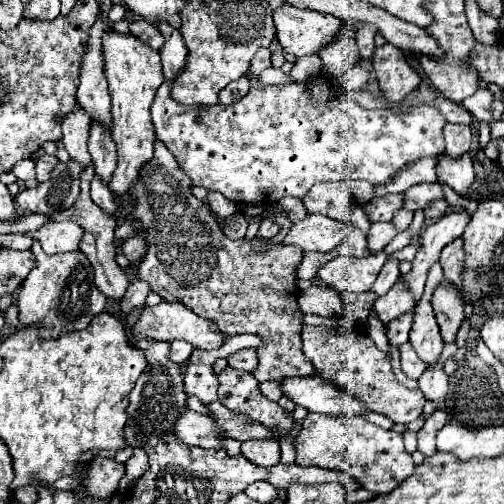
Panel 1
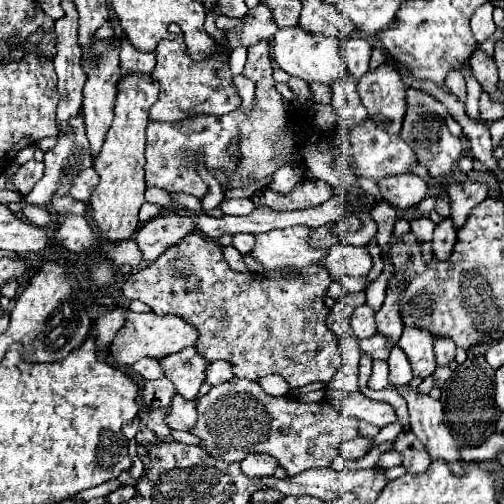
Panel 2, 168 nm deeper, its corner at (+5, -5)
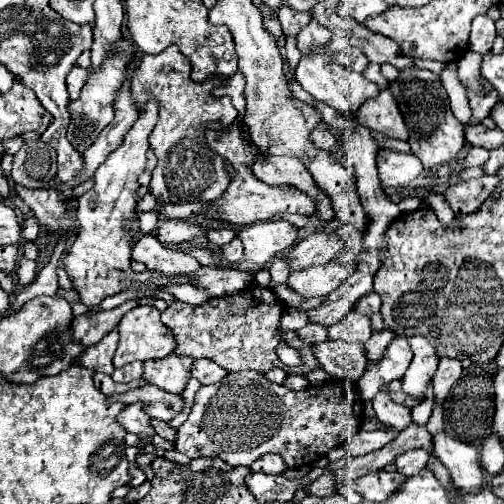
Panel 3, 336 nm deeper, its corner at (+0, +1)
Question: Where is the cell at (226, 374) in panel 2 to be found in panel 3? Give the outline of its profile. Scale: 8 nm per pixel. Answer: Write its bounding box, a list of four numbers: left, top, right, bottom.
[190,358,226,384]

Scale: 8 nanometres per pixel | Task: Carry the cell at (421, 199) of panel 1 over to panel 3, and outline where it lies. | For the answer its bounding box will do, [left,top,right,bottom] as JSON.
[376,150,422,186]

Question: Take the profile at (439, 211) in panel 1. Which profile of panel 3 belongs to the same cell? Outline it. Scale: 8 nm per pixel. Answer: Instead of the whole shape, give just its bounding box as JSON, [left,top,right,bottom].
[444,176,500,214]

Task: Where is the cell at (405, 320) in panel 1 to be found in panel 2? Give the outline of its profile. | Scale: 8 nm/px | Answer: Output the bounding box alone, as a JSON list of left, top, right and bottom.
[359,334,393,360]

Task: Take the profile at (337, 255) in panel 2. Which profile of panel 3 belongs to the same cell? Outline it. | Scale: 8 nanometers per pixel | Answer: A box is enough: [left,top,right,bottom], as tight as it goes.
[286,262,354,298]

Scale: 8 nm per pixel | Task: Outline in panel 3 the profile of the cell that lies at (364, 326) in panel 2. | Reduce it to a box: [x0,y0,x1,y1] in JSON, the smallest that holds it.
[328,310,372,344]

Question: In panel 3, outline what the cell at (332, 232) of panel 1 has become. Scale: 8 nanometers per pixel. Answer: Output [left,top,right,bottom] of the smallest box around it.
[236,222,298,264]

